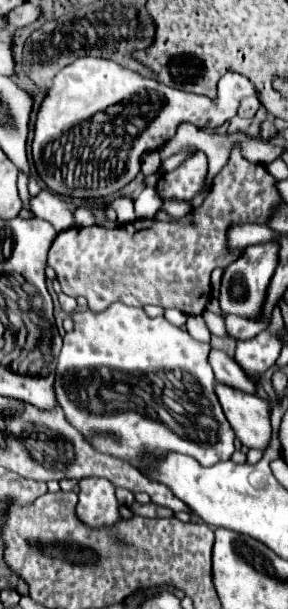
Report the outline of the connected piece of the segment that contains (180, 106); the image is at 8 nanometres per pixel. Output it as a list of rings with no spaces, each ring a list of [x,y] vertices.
[[[82,55],[54,77],[38,111],[32,143],[36,171],[46,187],[58,195],[72,199],[110,197],[140,173],[140,159],[146,151],[160,149],[176,135],[178,123],[186,121],[198,129],[216,129],[236,115],[240,101],[248,95],[258,97],[258,89],[248,77],[236,72],[229,71],[221,77],[216,101],[210,101],[208,97],[168,87],[152,77],[142,77],[116,61]]]

